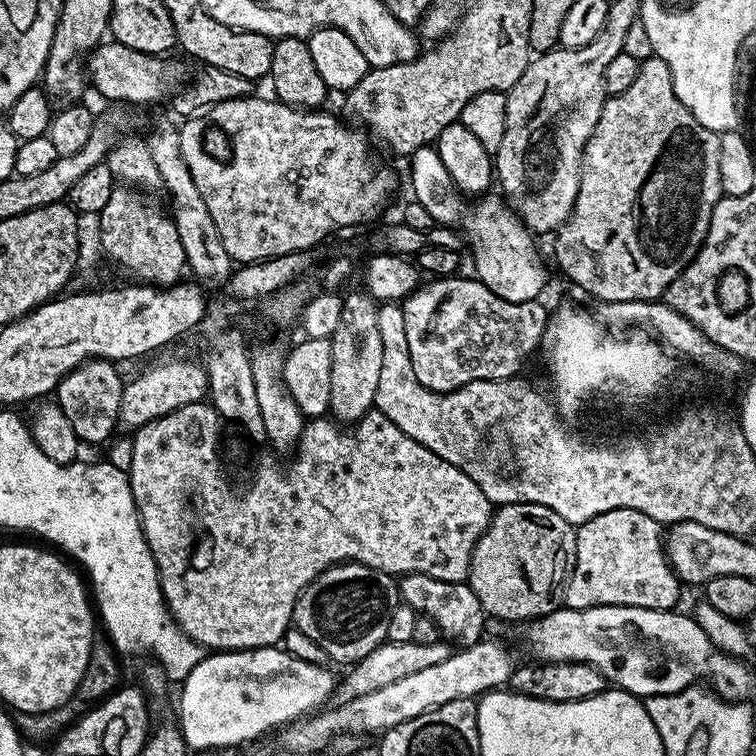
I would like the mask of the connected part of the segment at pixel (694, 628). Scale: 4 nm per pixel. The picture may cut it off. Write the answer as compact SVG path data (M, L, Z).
M561 606L556 611L560 615L560 656L568 656L568 662L586 662L590 666L594 666L600 673L607 678L609 685L615 686L617 689L631 692L634 696L647 698L650 696L669 696L675 692L681 692L683 688L691 688L697 683L699 676L708 676L707 683L710 685L711 691L715 692L721 700L729 702L744 702L749 698L748 691L752 688L752 672L740 660L735 660L735 655L719 651L714 643L713 637L708 637L708 632L696 620L691 620L688 616L683 616L680 610L650 610L649 608L631 608L630 606L594 606L593 608L570 608Z

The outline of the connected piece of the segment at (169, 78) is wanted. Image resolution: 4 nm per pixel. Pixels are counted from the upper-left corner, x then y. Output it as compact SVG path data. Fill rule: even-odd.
M109 39L107 42L97 44L88 53L86 57L86 76L91 87L92 84L96 87L97 94L105 96L108 100L125 100L128 104L156 104L159 100L165 99L164 101L167 101L189 75L188 68L182 61L168 59L172 58L165 58L163 55L151 52L130 50L130 46L122 46L116 40Z

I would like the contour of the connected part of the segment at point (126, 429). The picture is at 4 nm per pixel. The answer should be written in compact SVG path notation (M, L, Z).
M176 356L173 360L160 360L125 383L122 402L118 402L117 429L124 434L137 432L146 422L154 422L154 418L162 418L182 406L201 403L208 395L207 370L199 359L183 360Z

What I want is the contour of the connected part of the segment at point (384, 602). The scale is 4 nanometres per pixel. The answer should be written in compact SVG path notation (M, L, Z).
M355 562L334 564L302 589L292 611L292 624L306 638L318 642L329 661L351 666L387 641L390 614L394 614L402 600L396 584L397 577L390 572L379 572Z

